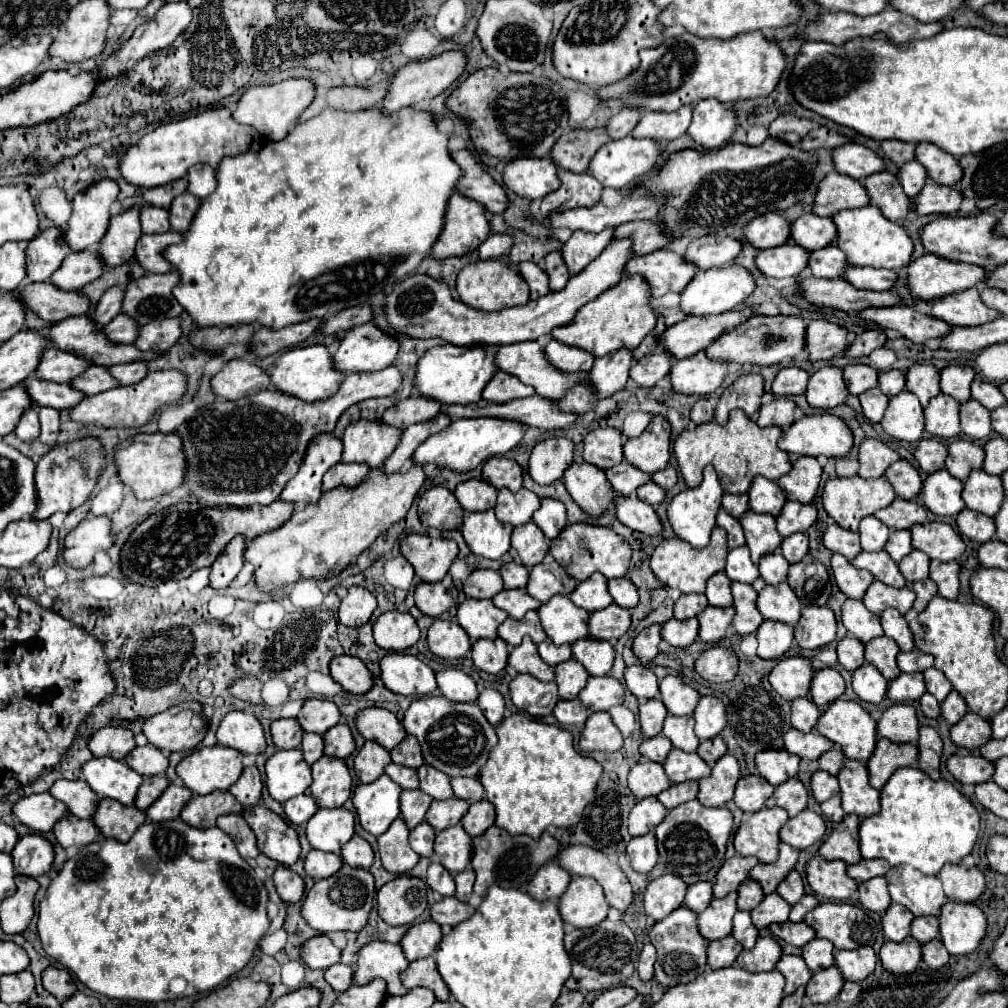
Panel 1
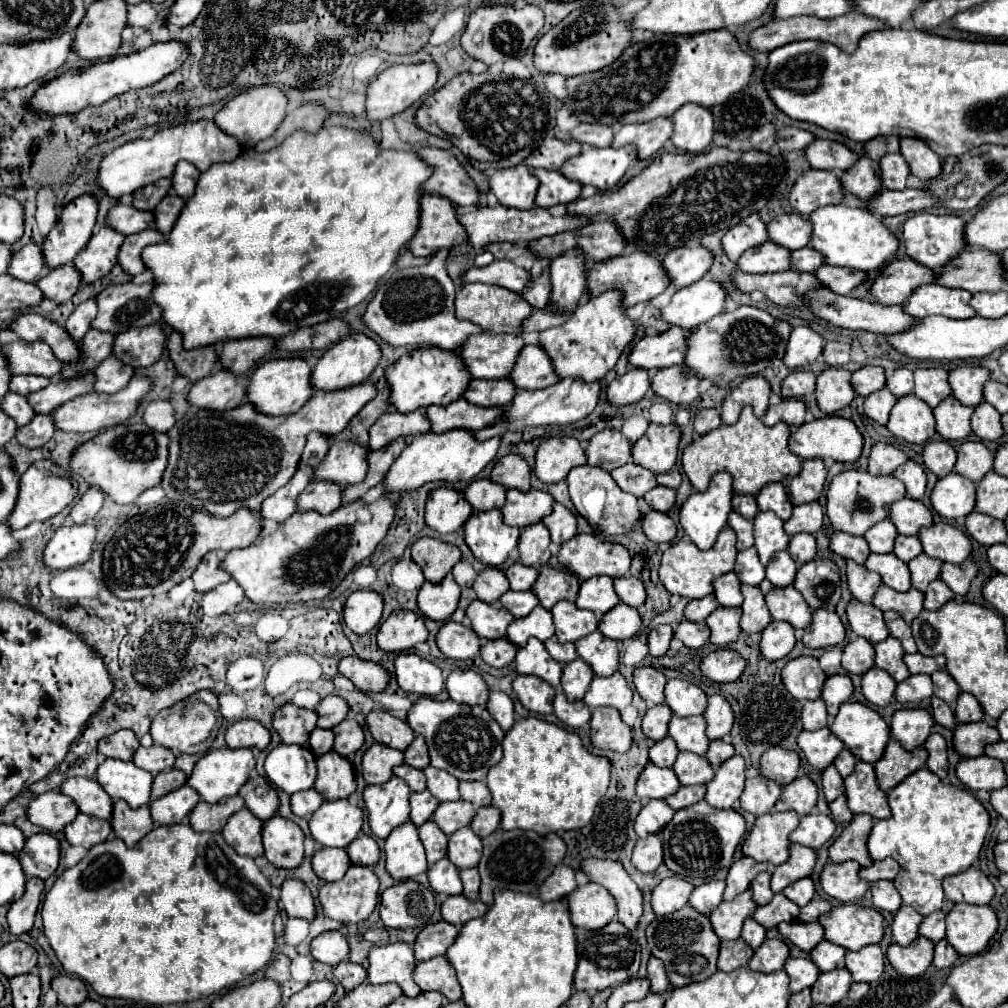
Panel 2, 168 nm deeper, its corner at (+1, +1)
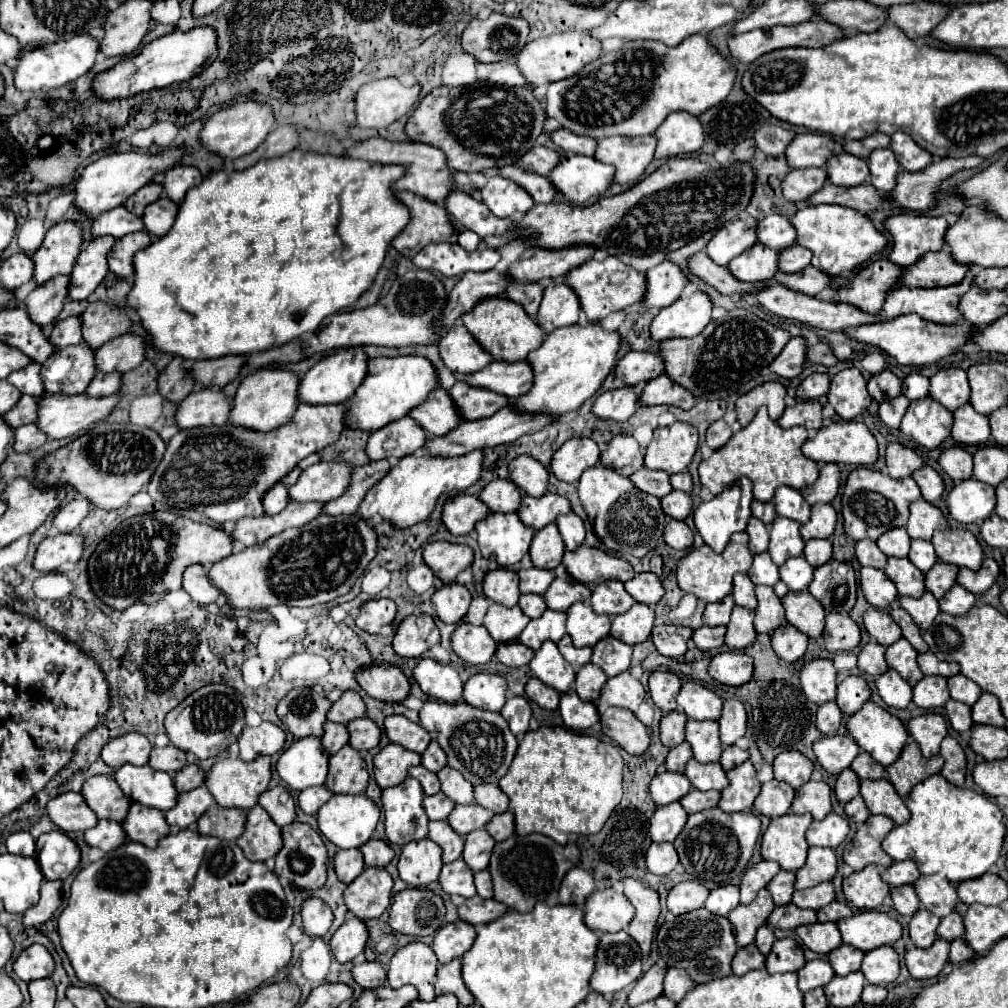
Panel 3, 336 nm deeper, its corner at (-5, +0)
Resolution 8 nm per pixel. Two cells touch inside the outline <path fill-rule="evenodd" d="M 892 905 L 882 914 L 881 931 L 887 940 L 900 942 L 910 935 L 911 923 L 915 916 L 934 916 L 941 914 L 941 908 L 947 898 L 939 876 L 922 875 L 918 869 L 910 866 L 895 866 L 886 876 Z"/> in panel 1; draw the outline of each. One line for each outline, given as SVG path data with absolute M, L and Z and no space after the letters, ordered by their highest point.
M895 866L886 878L892 902L905 905L916 916L941 914L947 898L939 876L922 875L910 866Z
M892 902L892 905L882 914L880 927L884 937L890 941L903 941L910 935L911 923L915 916L905 905Z

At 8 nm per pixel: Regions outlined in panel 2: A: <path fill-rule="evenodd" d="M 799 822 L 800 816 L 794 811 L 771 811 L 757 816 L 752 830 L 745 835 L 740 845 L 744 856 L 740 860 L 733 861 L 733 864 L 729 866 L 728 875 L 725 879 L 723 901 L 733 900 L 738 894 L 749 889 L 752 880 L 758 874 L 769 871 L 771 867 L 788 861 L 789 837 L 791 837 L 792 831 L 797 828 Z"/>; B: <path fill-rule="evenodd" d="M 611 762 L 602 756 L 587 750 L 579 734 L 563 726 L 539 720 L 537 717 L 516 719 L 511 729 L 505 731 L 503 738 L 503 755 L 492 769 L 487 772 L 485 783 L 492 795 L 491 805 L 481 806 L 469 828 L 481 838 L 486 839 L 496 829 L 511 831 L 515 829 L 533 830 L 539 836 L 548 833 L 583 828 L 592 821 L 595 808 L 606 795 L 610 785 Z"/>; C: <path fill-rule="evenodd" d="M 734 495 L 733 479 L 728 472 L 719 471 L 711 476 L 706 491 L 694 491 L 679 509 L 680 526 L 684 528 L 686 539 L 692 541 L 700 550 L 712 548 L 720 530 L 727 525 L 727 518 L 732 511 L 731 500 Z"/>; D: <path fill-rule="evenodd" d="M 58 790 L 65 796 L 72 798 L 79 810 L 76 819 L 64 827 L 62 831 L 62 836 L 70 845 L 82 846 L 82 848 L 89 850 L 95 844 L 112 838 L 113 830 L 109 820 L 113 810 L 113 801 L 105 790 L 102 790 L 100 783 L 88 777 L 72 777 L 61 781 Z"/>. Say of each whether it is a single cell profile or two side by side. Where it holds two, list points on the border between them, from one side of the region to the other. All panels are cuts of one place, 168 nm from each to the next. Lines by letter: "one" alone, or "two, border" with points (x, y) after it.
A: two, border (744, 855), (753, 857), (757, 861), (765, 861), (771, 866)
B: two, border (491, 805), (500, 813), (499, 828)
C: one
D: two, border (79, 813), (87, 813), (108, 820)

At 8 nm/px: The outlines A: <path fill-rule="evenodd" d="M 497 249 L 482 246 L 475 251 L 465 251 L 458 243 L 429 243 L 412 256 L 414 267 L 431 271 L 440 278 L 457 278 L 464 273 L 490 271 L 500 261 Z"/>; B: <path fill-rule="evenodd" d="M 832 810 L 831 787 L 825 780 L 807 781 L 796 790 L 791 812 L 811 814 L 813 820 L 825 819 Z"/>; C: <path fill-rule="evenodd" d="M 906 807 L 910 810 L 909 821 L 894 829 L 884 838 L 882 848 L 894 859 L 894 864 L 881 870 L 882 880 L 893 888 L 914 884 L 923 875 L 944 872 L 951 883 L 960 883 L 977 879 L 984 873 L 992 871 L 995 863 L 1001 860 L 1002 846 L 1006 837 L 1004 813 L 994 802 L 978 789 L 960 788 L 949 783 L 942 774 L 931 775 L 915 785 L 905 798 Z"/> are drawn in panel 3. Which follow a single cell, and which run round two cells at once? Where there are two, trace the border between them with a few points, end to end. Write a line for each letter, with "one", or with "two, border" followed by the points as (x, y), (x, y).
A: one
B: one
C: two, border (894, 862), (905, 859), (913, 860), (921, 873)

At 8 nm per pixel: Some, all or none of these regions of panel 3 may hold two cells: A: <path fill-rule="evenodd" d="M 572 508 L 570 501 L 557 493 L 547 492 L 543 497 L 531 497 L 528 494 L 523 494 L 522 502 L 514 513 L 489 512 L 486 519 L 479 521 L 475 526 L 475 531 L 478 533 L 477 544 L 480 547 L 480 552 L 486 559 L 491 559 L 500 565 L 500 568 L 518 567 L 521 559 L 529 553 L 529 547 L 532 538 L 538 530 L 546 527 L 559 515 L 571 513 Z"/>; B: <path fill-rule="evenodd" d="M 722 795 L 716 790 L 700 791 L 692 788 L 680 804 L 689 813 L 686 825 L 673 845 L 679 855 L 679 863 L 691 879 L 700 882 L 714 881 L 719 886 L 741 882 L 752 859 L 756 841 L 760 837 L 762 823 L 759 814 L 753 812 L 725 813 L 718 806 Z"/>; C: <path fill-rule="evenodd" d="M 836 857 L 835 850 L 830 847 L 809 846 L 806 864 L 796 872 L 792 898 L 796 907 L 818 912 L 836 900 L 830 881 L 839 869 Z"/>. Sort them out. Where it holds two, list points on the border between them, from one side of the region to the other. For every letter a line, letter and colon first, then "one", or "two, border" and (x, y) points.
A: two, border (517, 512), (518, 517), (527, 526), (531, 526), (536, 531)
B: two, border (716, 806), (702, 810), (689, 815)
C: two, border (829, 881), (825, 880), (809, 888), (795, 890)

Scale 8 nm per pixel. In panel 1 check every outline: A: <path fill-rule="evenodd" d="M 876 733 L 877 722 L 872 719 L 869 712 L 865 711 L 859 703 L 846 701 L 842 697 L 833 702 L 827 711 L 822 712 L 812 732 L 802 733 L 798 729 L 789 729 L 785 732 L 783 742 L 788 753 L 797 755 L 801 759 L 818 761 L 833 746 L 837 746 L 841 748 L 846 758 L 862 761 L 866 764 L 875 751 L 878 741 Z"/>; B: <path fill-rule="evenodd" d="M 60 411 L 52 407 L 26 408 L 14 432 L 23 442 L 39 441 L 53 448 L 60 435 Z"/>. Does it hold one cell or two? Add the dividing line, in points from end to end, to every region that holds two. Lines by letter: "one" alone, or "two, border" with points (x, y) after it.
A: two, border (814, 730), (826, 736), (834, 745)
B: two, border (37, 408), (37, 418), (39, 421), (38, 438)

